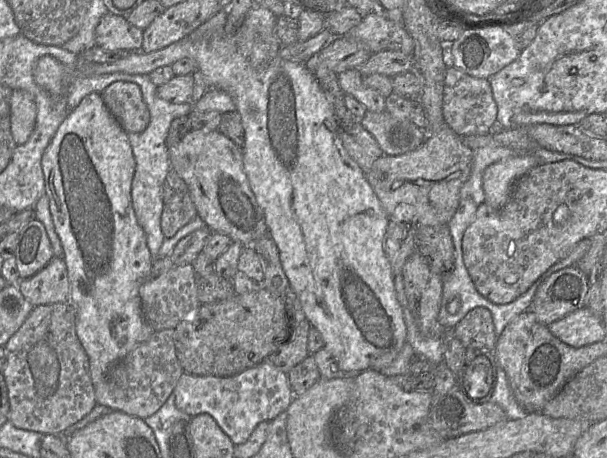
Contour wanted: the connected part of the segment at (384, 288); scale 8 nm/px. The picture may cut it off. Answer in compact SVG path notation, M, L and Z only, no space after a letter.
M242 26L236 35L228 36L224 33L224 29L210 31L201 37L195 38L191 32L186 37L176 41L160 50L146 53L143 51L133 51L125 58L117 60L114 63L96 63L82 62L78 59L76 68L67 68L56 58L45 55L38 59L33 68L33 77L35 82L48 91L53 96L65 95L66 88L74 75L97 76L110 74L115 72L123 72L127 74L148 75L158 67L171 65L182 58L190 58L196 62L197 70L199 70L209 88L219 89L228 93L235 104L235 110L241 116L241 122L245 132L245 139L242 145L243 167L247 175L251 190L253 191L257 203L263 210L265 221L268 227L268 235L274 240L279 251L280 262L282 268L289 280L290 289L297 296L301 308L311 324L316 328L324 341L324 347L335 359L338 367L343 372L360 373L366 370L380 371L388 366L399 354L403 345L406 343L407 328L403 317L401 306L396 298L393 272L390 262L384 251L384 237L388 224L388 217L381 206L380 201L367 182L365 173L356 164L356 162L348 155L343 147L339 126L335 117L334 108L326 93L321 88L315 76L307 69L305 63L295 62L287 59L281 54L282 45L275 35L275 26L271 34L270 42L265 42L259 38L259 34L254 29L248 29Z

